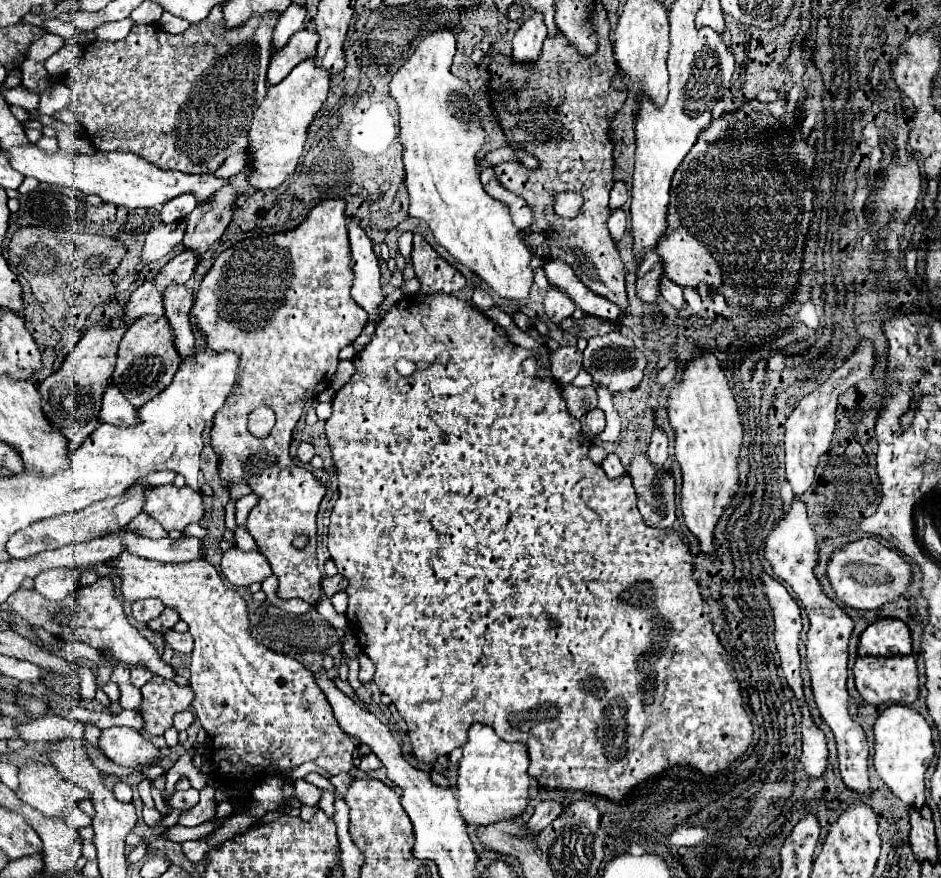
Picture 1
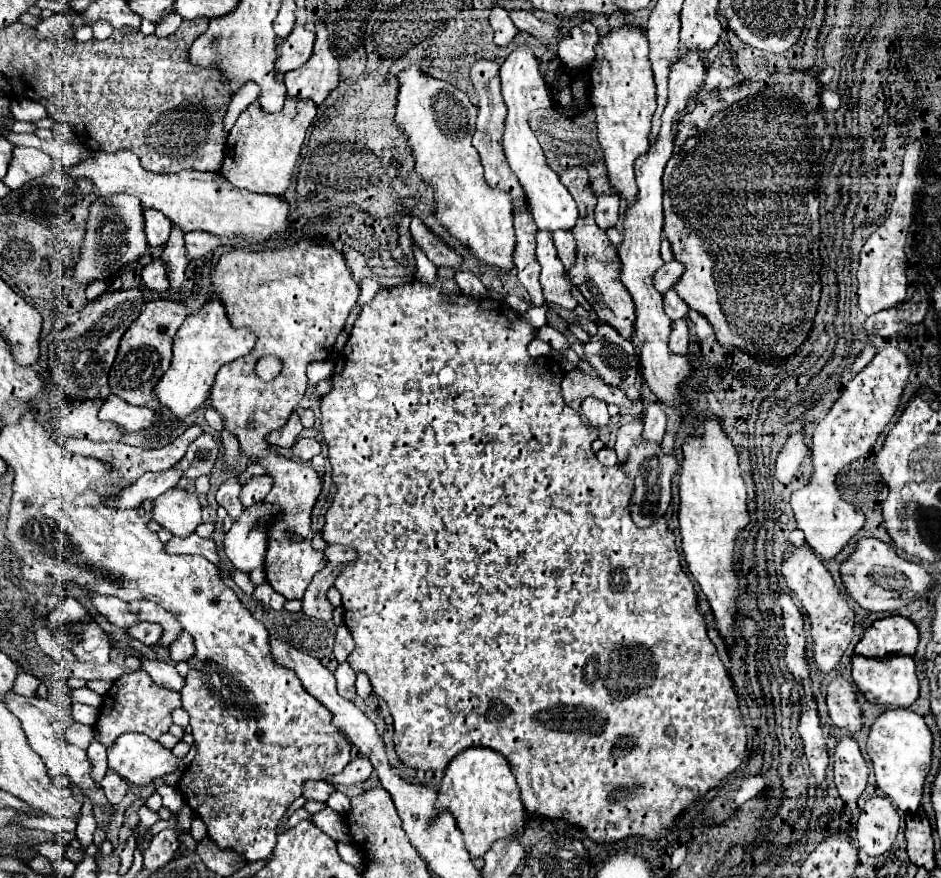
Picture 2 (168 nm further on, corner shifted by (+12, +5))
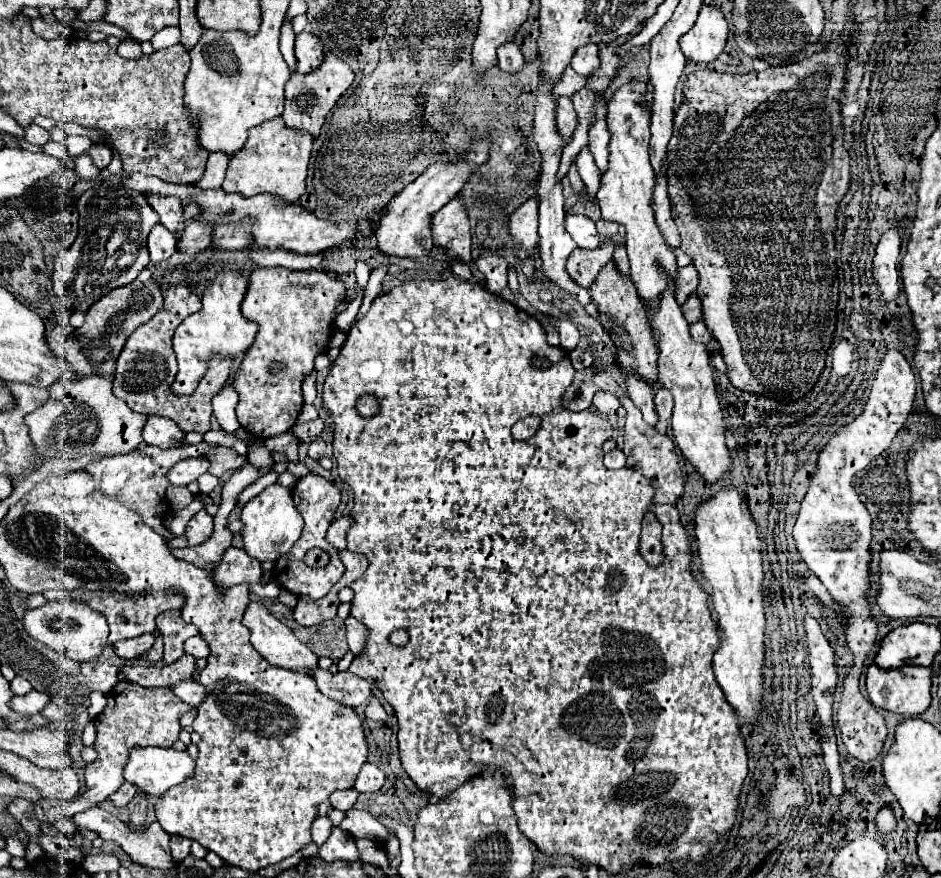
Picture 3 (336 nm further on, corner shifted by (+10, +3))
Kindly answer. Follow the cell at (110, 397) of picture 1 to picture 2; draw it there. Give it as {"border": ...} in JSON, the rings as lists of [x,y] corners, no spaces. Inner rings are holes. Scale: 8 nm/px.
{"border":[[[110,394],[106,398],[106,402],[102,404],[100,418],[118,422],[126,432],[148,430],[156,422],[154,412],[150,408],[146,408],[146,406],[130,406],[128,402],[122,402],[122,398],[114,398],[114,394]]]}

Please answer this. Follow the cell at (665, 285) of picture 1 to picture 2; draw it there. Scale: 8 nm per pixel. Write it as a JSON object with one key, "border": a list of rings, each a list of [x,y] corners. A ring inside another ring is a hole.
{"border":[[[670,290],[666,296],[664,296],[664,310],[666,310],[666,314],[672,318],[672,320],[680,320],[680,318],[686,318],[688,316],[688,306],[686,306],[686,302],[674,292],[674,290]]]}

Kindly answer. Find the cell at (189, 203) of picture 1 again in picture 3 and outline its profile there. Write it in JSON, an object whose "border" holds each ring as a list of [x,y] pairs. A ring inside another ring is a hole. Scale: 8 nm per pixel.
{"border":[[[156,224],[156,228],[152,228],[152,232],[148,234],[148,252],[152,262],[168,260],[176,252],[174,234],[168,232],[168,228],[164,228],[162,224]]]}

